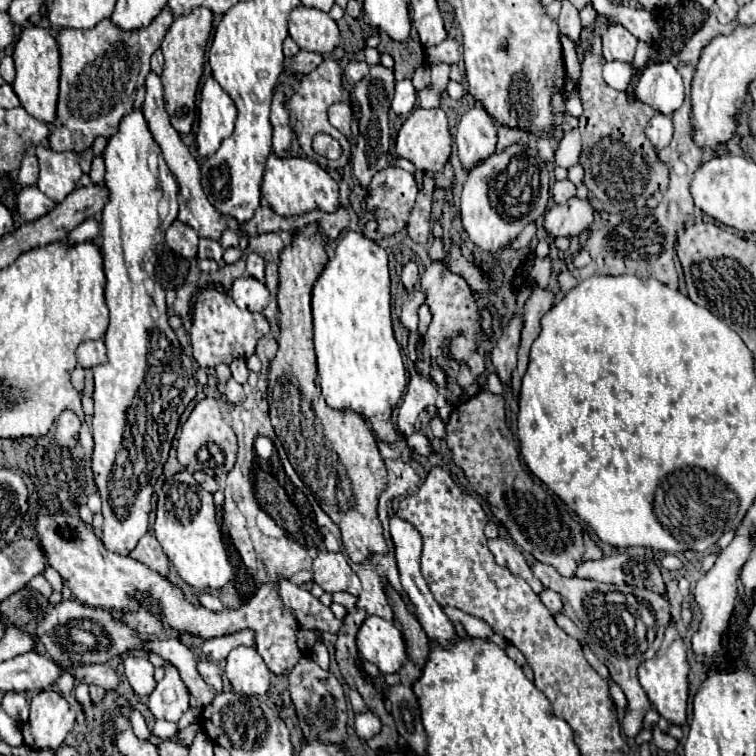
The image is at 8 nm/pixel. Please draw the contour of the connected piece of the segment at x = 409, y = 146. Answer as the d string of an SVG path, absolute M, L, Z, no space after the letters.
M419 107L409 115L409 119L399 129L395 153L399 157L409 159L417 169L427 171L427 173L435 173L435 171L441 171L443 165L447 163L447 159L451 155L451 145L453 145L453 139L449 133L449 119L447 119L445 111Z

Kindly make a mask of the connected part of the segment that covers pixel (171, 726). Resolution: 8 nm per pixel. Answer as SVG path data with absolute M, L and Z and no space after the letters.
M157 721L157 723L155 723L155 729L153 729L153 735L161 737L161 739L167 739L167 737L171 737L175 731L177 731L177 725L175 725L175 723L171 723L171 721Z

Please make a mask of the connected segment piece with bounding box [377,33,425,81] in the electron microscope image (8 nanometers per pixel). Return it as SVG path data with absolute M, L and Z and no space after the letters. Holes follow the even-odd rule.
M381 33L381 43L377 48L378 50L383 48L386 53L395 59L395 79L397 79L397 81L411 79L413 73L415 73L415 69L425 63L424 47L419 45L419 49L417 49L417 38L414 39L410 37L410 41L415 41L415 43L411 45L411 47L415 47L415 49L412 49L410 48L409 42L400 44L390 40L387 35L383 34L385 33ZM389 42L392 44L392 47L386 45Z

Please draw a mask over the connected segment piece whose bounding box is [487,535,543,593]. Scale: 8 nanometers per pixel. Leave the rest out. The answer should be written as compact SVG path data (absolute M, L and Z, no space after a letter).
M499 535L499 537L495 537L495 539L489 539L487 545L489 545L489 551L493 553L493 557L495 557L495 561L497 561L499 565L505 565L513 575L525 579L535 593L541 593L541 591L543 591L541 581L533 577L533 573L531 573L527 561L525 561L525 557L523 557L523 553L521 553L507 537L501 537L501 535Z

